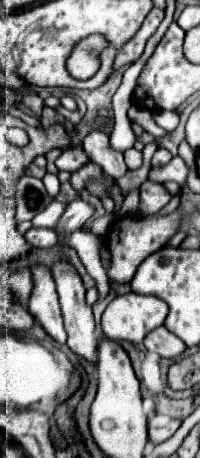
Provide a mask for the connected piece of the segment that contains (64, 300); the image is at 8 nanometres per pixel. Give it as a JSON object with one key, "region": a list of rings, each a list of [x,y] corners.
{"region":[[[52,269],[60,295],[68,347],[90,361],[96,359],[96,335],[92,307],[86,303],[86,287],[76,269]]]}

